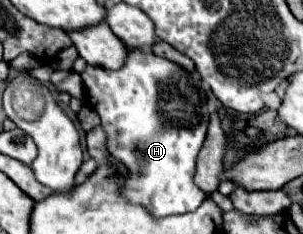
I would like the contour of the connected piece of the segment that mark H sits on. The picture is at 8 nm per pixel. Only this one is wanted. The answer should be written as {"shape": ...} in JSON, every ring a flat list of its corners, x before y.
{"shape":[[127,48,127,58,119,70,85,66,81,72,87,104,99,114,107,136,107,152,127,168,123,196,127,202,147,208,155,218,193,212,207,200,207,194,195,186,193,174,195,158,206,137,209,114,201,116,197,130,187,130,173,128,159,112,159,82,175,72,181,72,181,66,155,56,151,48]]}

